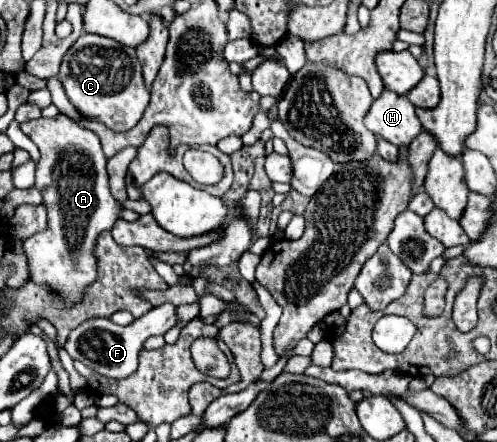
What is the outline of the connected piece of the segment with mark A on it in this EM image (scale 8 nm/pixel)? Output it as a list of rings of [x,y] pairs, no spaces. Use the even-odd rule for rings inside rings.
[[[66,115],[26,121],[20,129],[40,149],[36,187],[48,209],[46,231],[24,241],[30,277],[34,283],[60,293],[68,305],[74,305],[84,295],[84,287],[96,279],[96,259],[92,255],[96,237],[112,229],[122,207],[110,193],[106,157],[96,133],[80,127]]]

